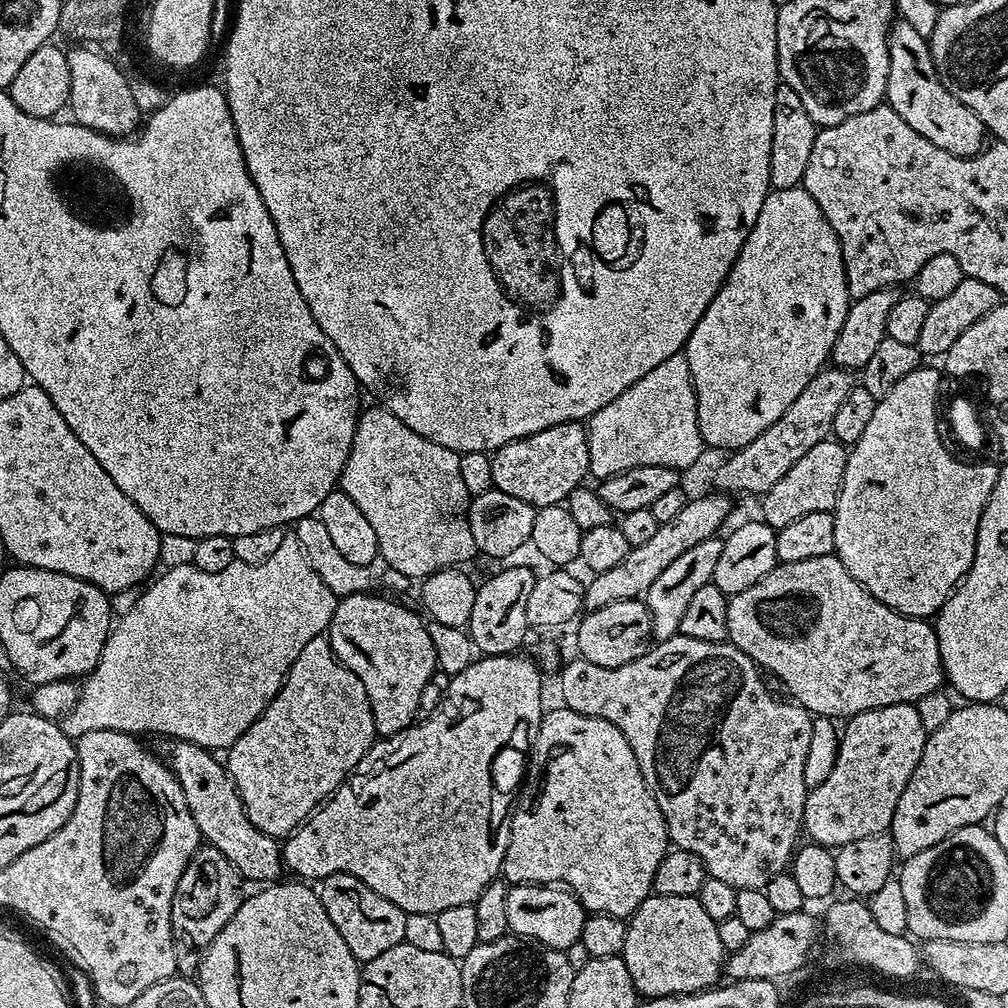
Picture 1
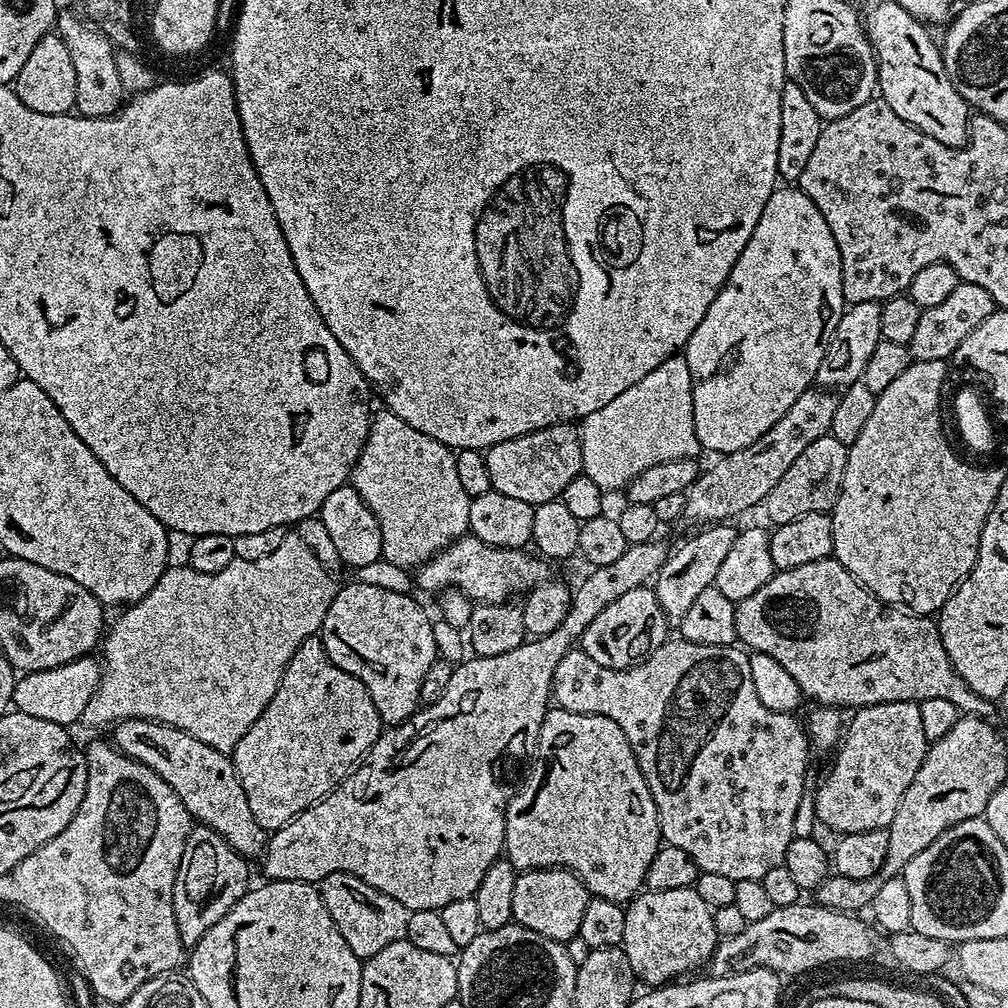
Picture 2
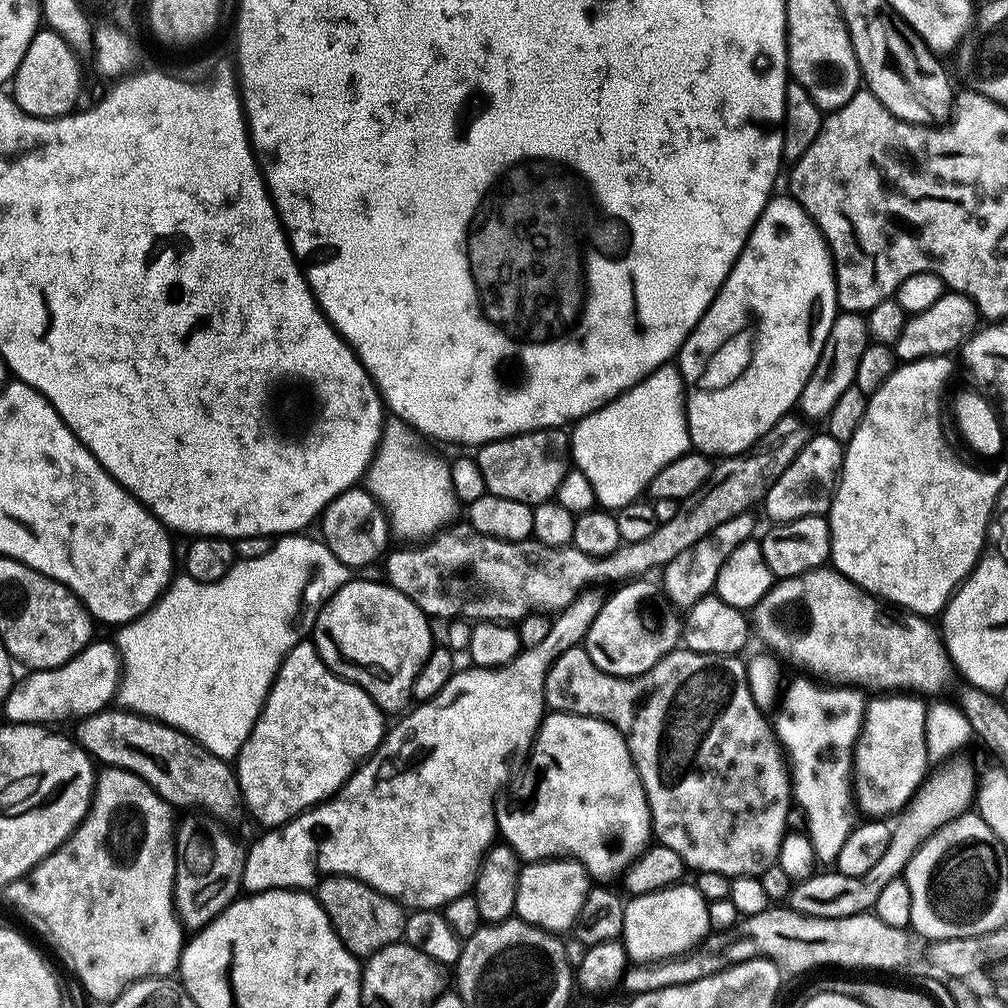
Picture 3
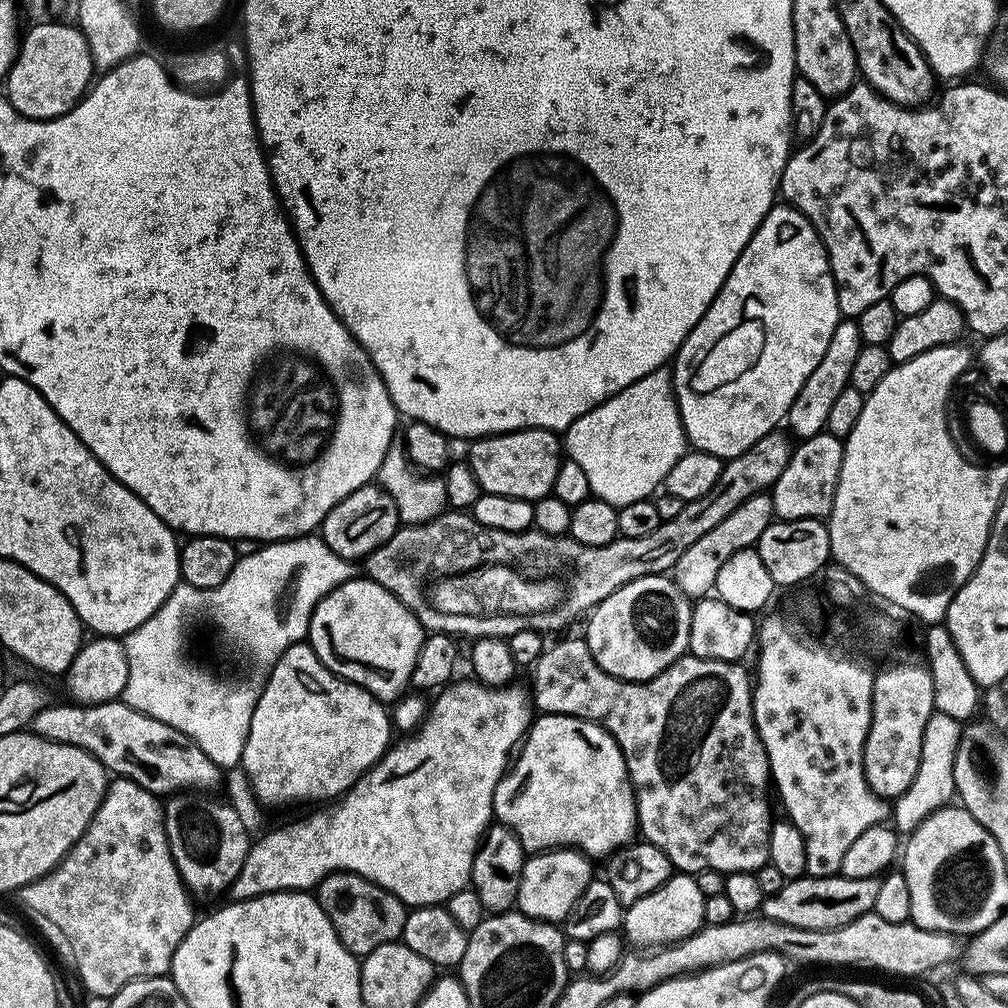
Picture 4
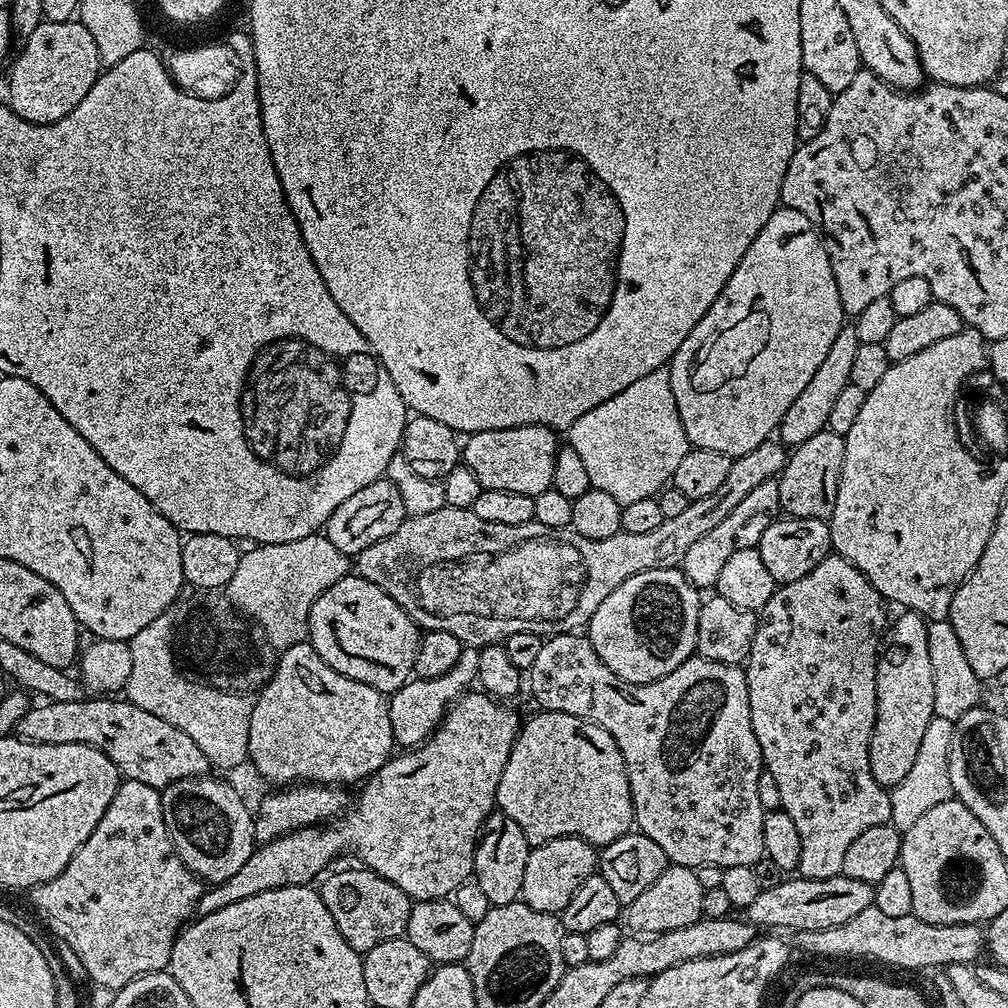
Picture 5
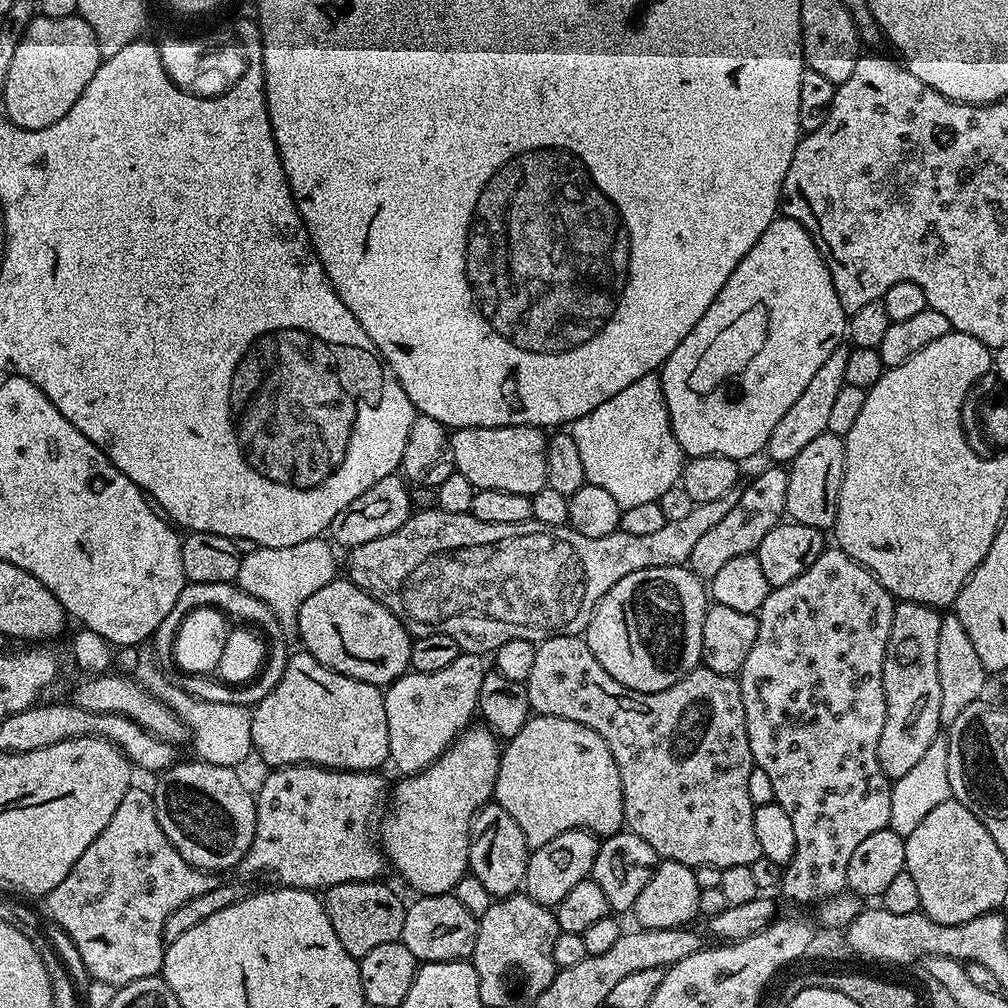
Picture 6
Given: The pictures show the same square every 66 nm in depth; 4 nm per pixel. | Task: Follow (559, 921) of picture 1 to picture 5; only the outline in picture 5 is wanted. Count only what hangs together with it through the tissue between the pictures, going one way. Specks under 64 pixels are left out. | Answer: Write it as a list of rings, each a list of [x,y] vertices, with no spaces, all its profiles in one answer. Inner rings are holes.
[[[563,836],[545,844],[535,845],[526,858],[526,870],[522,879],[519,899],[539,912],[559,914],[563,912],[566,902],[570,902],[570,898],[574,898],[574,890],[578,890],[578,886],[582,886],[582,882],[586,882],[586,878],[593,875],[597,871],[597,868],[597,849],[577,836]]]

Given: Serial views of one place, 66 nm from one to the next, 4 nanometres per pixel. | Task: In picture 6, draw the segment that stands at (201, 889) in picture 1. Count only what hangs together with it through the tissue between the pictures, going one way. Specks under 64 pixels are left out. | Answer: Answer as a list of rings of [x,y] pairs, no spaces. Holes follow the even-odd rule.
[[[191,758],[183,764],[177,762],[155,777],[156,788],[151,789],[158,814],[158,826],[170,842],[186,858],[186,862],[209,874],[221,874],[227,868],[235,869],[244,855],[252,849],[256,829],[256,802],[253,793],[240,781],[239,771],[226,766],[214,766],[205,760]]]

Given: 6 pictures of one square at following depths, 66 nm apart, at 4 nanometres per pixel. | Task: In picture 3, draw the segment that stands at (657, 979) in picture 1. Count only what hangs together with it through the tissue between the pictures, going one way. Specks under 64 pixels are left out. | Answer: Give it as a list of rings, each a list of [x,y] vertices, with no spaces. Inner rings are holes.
[[[681,882],[650,894],[633,896],[624,906],[622,943],[629,961],[654,964],[674,960],[692,951],[709,935],[708,901],[698,894],[695,883]]]

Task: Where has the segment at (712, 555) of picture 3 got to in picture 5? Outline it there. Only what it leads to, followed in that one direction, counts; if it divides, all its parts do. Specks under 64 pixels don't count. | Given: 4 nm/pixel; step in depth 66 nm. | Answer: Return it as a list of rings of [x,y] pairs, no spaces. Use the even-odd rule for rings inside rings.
[[[767,480],[762,482],[762,486],[750,490],[750,494],[746,494],[746,498],[742,498],[738,506],[734,506],[733,512],[719,526],[714,526],[714,530],[698,538],[698,542],[694,542],[690,550],[686,550],[686,558],[682,565],[684,577],[697,590],[711,589],[718,574],[722,574],[722,566],[726,566],[727,560],[738,554],[738,550],[757,547],[762,534],[766,534],[766,526],[770,526],[781,512],[780,486],[776,480]]]

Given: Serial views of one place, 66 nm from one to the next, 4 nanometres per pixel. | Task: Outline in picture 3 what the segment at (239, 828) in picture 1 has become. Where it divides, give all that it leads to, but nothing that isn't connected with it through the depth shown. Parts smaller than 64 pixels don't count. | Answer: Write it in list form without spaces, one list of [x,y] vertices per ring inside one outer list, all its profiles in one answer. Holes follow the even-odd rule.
[[[105,710],[83,717],[75,725],[75,739],[93,761],[109,768],[124,768],[138,774],[162,797],[177,809],[199,810],[229,822],[242,812],[240,783],[236,781],[233,765],[229,761],[210,754],[197,740],[191,740],[185,732],[140,716],[127,710]]]

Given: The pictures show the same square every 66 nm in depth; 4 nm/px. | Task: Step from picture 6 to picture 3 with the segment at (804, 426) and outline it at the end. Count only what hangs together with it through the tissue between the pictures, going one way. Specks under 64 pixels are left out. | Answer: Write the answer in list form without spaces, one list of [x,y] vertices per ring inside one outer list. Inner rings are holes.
[[[840,312],[834,326],[830,326],[830,338],[826,338],[826,346],[822,346],[818,366],[814,366],[814,374],[810,374],[802,390],[799,411],[809,412],[804,414],[811,417],[813,421],[814,419],[823,421],[827,418],[830,410],[834,410],[834,402],[842,398],[845,390],[854,387],[858,374],[858,361],[862,359],[862,354],[868,349],[869,343],[867,319],[859,312]]]

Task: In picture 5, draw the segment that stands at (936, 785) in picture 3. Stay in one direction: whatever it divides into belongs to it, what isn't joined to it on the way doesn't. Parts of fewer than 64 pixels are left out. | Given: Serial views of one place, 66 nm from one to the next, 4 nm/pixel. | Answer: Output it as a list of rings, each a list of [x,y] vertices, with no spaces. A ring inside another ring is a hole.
[[[843,874],[824,880],[786,878],[778,886],[761,890],[746,909],[746,919],[760,930],[768,927],[768,930],[792,928],[796,932],[820,932],[850,922],[874,903],[875,887],[872,884],[846,878]]]

